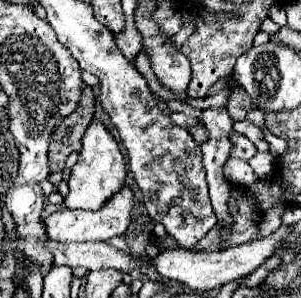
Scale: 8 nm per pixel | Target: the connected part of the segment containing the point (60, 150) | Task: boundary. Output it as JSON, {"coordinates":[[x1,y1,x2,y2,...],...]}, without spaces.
{"coordinates":[[85,86,79,108,69,118,64,118,51,136,49,164,53,172,65,168,67,156,71,152,81,150,81,138,91,120,93,120,93,92,89,86]]}

